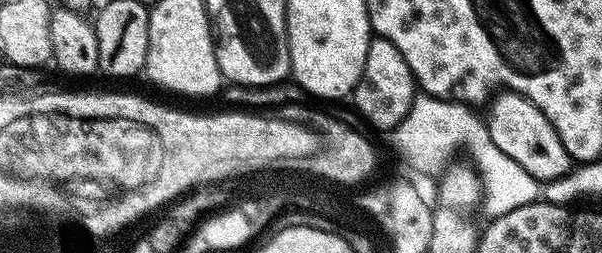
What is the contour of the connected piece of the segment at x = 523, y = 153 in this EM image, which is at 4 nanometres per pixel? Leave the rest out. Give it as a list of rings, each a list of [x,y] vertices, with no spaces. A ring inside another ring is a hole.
[[[500,92],[487,103],[486,109],[488,138],[511,160],[516,160],[530,176],[539,180],[551,180],[561,178],[573,169],[574,160],[566,152],[558,132],[554,132],[554,124],[546,120],[546,116],[533,102],[521,94]]]

